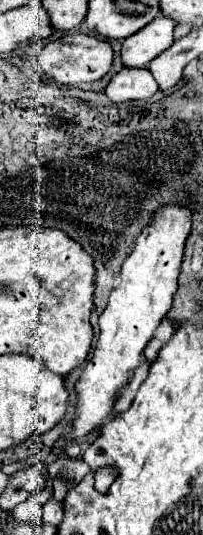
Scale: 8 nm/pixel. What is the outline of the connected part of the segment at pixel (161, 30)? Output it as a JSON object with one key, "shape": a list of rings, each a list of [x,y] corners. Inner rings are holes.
{"shape":[[[157,16],[149,28],[141,28],[137,36],[129,36],[121,46],[121,60],[127,68],[145,68],[157,54],[173,44],[175,22],[165,16]]]}

